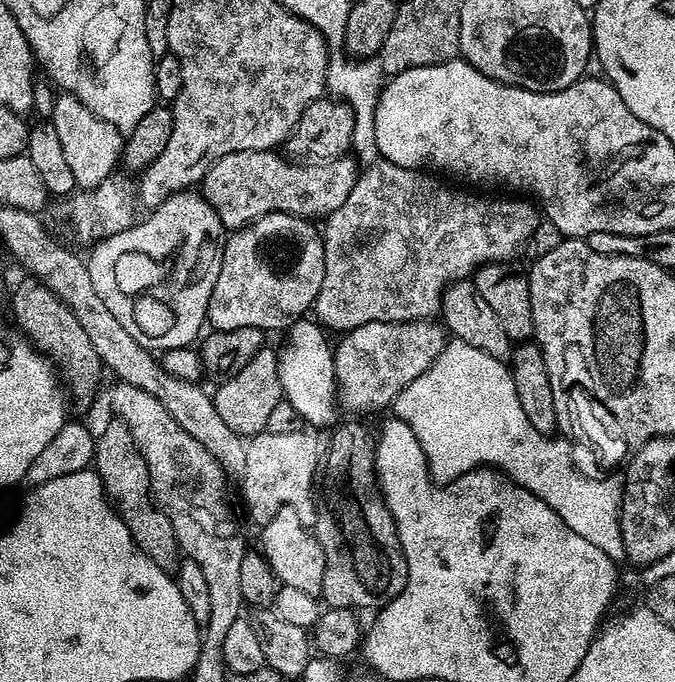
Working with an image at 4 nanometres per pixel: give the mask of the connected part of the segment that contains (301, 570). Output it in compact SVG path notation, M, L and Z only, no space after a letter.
M289 508L278 510L270 522L259 529L260 548L264 551L263 562L266 568L273 571L285 589L293 588L304 596L320 596L322 574L326 574L326 558L312 528L302 526L297 512Z

